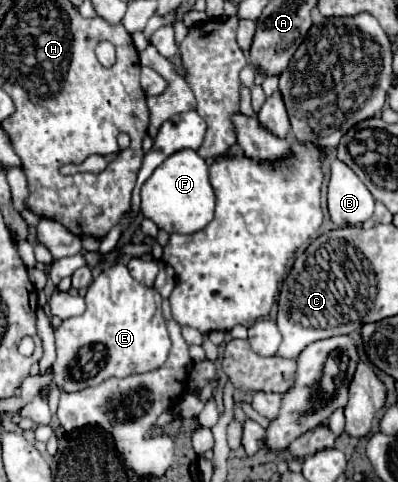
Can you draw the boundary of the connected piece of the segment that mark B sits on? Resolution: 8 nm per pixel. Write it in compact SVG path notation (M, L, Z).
M339 159L331 163L329 215L339 227L361 225L373 215L375 199L361 179Z

